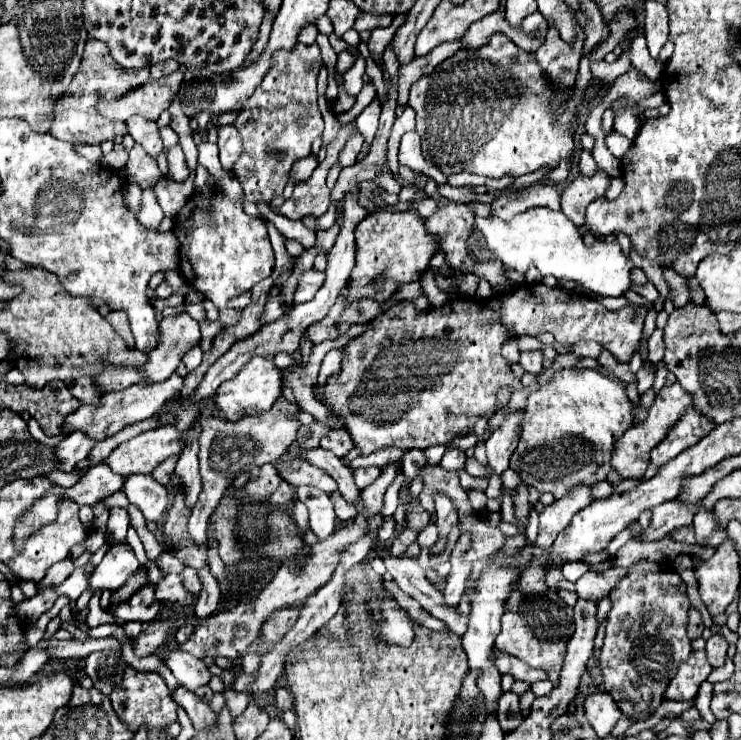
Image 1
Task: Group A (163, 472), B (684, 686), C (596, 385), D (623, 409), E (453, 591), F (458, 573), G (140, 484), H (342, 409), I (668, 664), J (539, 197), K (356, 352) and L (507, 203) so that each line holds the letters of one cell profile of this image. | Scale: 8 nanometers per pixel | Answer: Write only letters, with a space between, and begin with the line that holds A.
A
B
C D
E F
G
H K
I
J L

